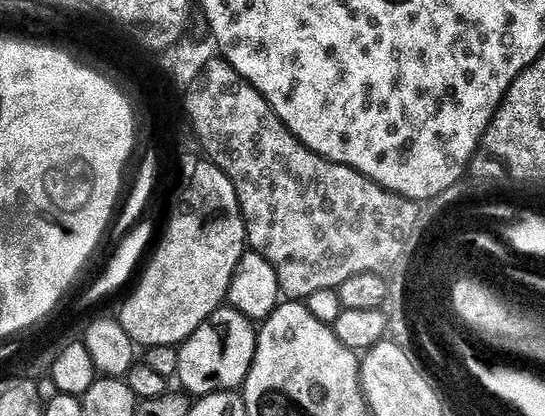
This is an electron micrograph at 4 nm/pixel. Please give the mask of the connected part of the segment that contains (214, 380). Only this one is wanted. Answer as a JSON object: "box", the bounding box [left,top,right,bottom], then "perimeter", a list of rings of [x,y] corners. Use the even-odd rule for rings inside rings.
{"box":[178,306,257,397],"perimeter":[[[230,306],[221,307],[189,339],[179,344],[178,383],[185,387],[181,388],[192,397],[243,388],[256,356],[257,334],[253,320]]]}

